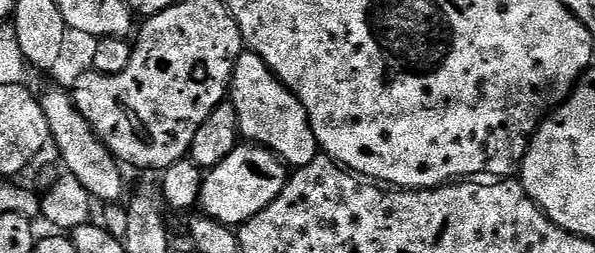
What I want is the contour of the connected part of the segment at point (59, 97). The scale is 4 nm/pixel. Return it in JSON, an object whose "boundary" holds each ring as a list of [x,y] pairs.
{"boundary":[[[50,89],[46,94],[41,94],[40,100],[50,128],[50,141],[62,156],[61,164],[65,172],[75,176],[95,202],[120,200],[126,189],[126,181],[122,178],[123,166],[107,145],[95,135],[88,121],[78,113],[73,96],[67,90],[65,93],[62,89]]]}

